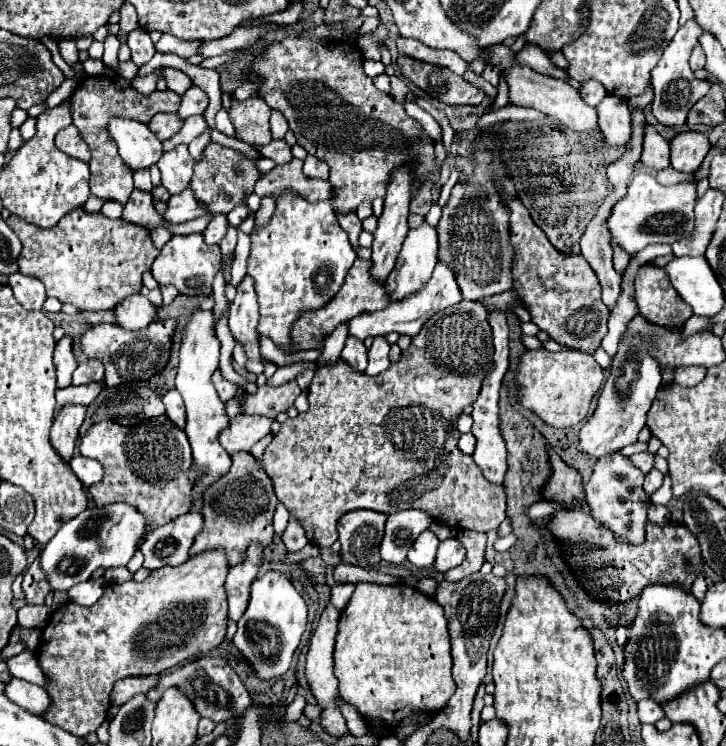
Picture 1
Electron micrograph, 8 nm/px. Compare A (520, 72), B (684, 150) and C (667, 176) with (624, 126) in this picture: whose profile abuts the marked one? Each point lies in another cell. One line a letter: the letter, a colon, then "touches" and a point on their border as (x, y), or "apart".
A: touches (597, 119)
B: apart
C: apart

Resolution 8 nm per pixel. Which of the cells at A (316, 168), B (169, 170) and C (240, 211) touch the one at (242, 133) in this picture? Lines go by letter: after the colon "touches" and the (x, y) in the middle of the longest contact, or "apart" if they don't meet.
A: apart
B: apart
C: apart

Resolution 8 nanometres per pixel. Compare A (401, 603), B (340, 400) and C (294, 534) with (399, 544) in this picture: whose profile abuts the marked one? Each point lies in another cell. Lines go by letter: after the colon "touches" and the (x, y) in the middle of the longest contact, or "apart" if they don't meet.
A: apart
B: touches (414, 508)
C: apart

